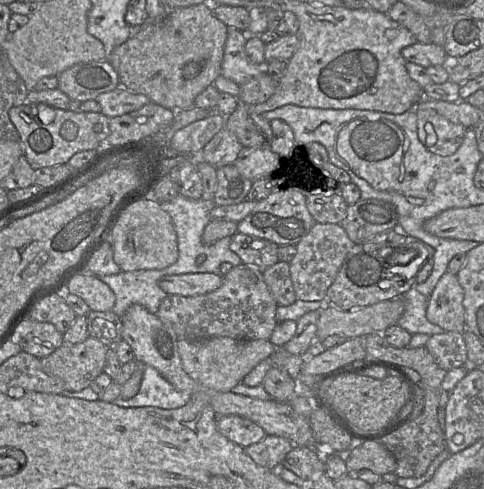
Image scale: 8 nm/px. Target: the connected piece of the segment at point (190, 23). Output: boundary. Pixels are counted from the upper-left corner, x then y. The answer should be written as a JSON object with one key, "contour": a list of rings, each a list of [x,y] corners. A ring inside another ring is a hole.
{"contour":[[[210,3],[178,7],[165,17],[148,17],[142,26],[132,27],[132,36],[117,46],[106,60],[117,72],[120,85],[147,96],[153,103],[177,112],[194,106],[195,98],[221,74],[227,32],[228,26],[213,14]]]}

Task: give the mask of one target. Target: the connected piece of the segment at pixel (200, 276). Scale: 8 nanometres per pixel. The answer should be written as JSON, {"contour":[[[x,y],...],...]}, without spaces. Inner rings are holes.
{"contour":[[[210,272],[186,273],[165,275],[159,279],[158,285],[168,295],[195,296],[218,289],[222,280],[223,276]]]}

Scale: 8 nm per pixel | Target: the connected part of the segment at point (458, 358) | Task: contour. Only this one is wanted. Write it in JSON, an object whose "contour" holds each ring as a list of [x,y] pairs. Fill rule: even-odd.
{"contour":[[[444,331],[431,335],[425,347],[438,366],[446,372],[452,368],[468,364],[463,333]]]}

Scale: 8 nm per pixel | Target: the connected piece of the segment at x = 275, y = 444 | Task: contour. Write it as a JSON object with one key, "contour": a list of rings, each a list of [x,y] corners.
{"contour":[[[267,435],[259,442],[244,448],[245,453],[259,466],[273,469],[282,463],[294,444],[286,438]]]}

